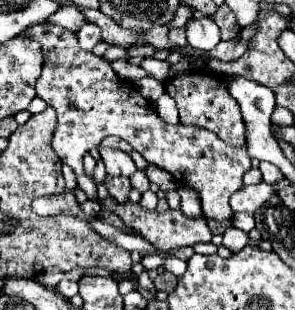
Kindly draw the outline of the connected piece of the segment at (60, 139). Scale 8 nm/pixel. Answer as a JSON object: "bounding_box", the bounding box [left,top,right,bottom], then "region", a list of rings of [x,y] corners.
{"bounding_box":[23,22,251,222],"region":[[[45,22],[41,26],[33,26],[33,30],[25,32],[23,36],[29,36],[29,38],[35,38],[37,42],[41,42],[44,62],[35,91],[37,96],[43,98],[49,106],[53,106],[57,110],[57,130],[53,134],[53,150],[57,150],[57,156],[61,158],[61,162],[69,164],[75,170],[77,188],[81,188],[91,200],[97,200],[97,186],[83,172],[83,156],[91,148],[97,148],[105,136],[119,136],[119,138],[127,140],[133,146],[133,150],[137,150],[147,162],[167,170],[179,184],[187,184],[187,186],[191,184],[189,188],[193,188],[195,192],[201,194],[201,208],[203,208],[205,218],[209,218],[209,220],[213,218],[219,222],[233,218],[229,198],[233,192],[237,192],[243,186],[241,178],[251,168],[247,150],[237,150],[233,146],[227,146],[215,132],[209,132],[205,128],[173,126],[173,124],[163,122],[157,116],[155,106],[149,100],[145,100],[143,96],[139,96],[133,82],[127,84],[123,80],[119,80],[117,74],[113,72],[111,64],[105,58],[83,50],[77,42],[77,36],[69,34],[69,30]]]}

